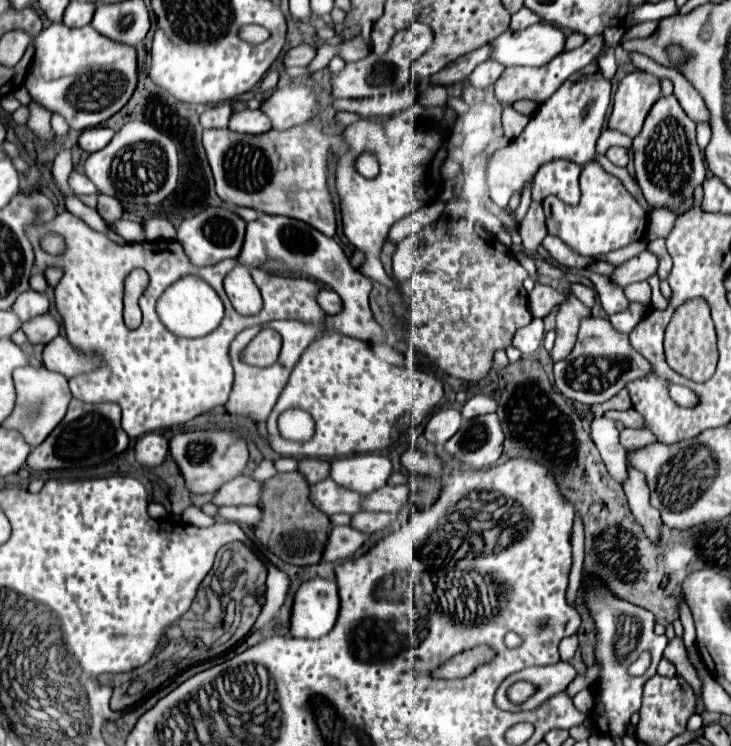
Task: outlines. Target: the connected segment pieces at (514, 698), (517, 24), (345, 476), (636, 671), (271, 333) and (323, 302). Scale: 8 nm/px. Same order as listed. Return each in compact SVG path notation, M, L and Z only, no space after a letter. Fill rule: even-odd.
M524 680L512 684L512 686L508 688L508 692L506 692L508 700L514 702L514 704L522 704L522 702L526 702L530 696L534 696L534 694L536 694L536 686L530 684L530 682L524 682Z
M522 8L516 14L512 14L512 30L522 30L522 28L528 28L536 22L542 22L542 16L538 16L530 8Z
M356 454L330 460L330 478L354 492L370 494L382 486L392 472L392 462L382 454Z
M648 651L643 652L639 656L639 658L634 663L632 663L628 668L629 674L632 676L642 675L650 665L650 660L651 660L650 652Z
M263 329L250 340L250 344L242 350L240 360L250 366L268 367L276 362L281 348L281 337L272 329ZM262 358L266 358L262 362Z
M324 288L320 294L318 294L318 304L324 308L324 312L328 312L330 316L334 314L340 314L342 312L342 298L330 290L330 288Z

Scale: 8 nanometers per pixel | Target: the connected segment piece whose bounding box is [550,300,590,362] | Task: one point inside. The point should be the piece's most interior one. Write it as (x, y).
(571, 312)

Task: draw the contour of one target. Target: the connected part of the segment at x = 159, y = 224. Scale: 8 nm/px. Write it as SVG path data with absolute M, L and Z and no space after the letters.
M148 218L142 222L142 230L146 240L154 242L154 240L174 240L176 238L176 228L170 224L170 220L166 218Z

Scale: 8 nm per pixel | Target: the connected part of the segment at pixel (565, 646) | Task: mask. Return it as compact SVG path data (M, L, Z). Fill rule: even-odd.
M568 636L568 638L564 638L564 640L560 642L560 656L562 656L562 660L568 662L568 660L574 656L576 648L578 648L578 636Z

